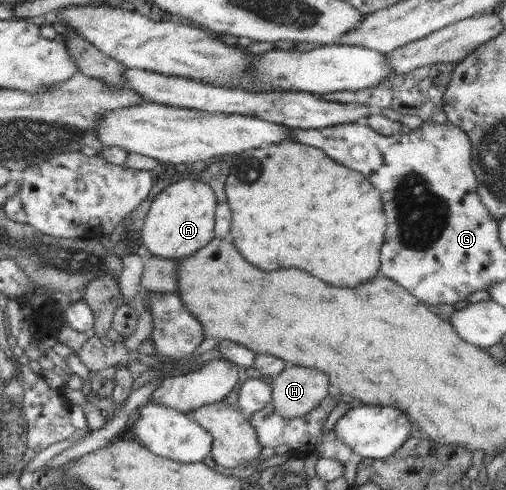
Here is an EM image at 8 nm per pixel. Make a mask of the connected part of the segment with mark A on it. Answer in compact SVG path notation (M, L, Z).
M187 179L166 187L155 198L146 217L143 240L149 256L177 260L195 255L216 238L217 196L212 187L203 181Z

